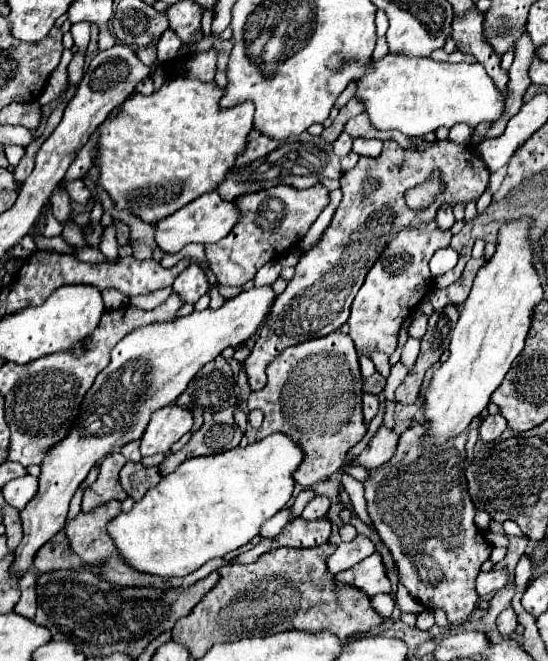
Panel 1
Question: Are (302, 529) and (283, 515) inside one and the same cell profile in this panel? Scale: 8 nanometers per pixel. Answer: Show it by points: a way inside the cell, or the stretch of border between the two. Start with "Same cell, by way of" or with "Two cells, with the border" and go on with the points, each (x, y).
Two cells, with the border (264, 539), (270, 539), (274, 536), (277, 536), (280, 532), (282, 532), (282, 528), (291, 521)

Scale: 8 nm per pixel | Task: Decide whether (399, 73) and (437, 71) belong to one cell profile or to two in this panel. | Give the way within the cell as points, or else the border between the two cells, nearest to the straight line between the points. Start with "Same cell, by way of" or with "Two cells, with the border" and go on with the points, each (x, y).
Same cell, by way of (408, 68)

